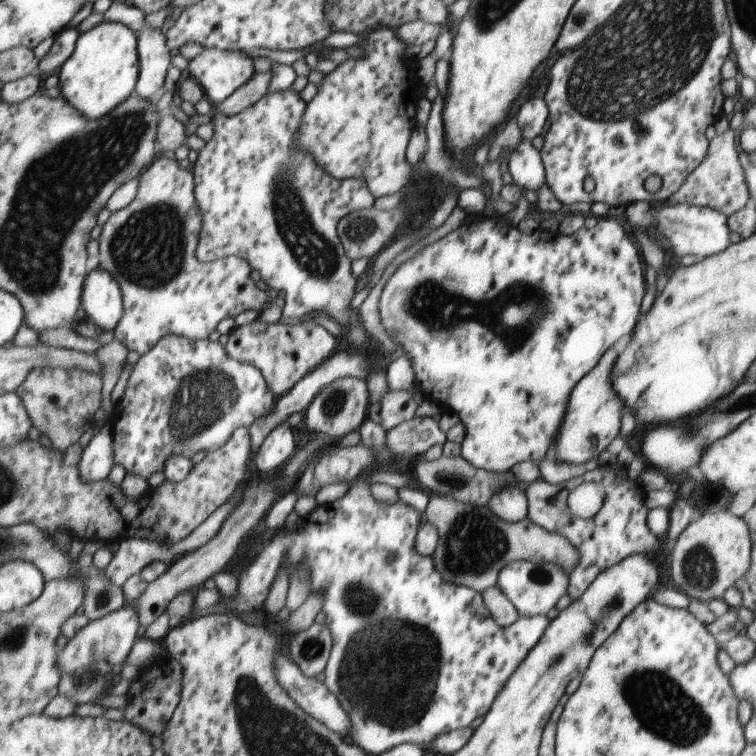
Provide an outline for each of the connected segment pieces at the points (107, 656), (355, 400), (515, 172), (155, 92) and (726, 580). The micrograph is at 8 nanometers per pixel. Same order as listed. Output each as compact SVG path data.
M128 603L121 610L111 612L101 620L90 622L73 640L68 640L64 648L59 651L59 668L62 669L62 674L75 674L77 670L89 668L91 664L101 660L115 667L123 666L139 637L140 626L139 610L135 606L129 606Z
M341 377L323 386L320 392L317 392L303 412L304 423L311 432L333 434L334 438L339 439L347 432L357 430L361 426L361 420L365 418L365 406L367 406L366 381Z
M522 138L509 154L507 170L512 182L524 190L539 190L546 182L541 152L537 152L525 138Z
M143 29L139 34L140 68L136 94L155 102L162 93L166 76L173 65L167 34L159 29Z
M724 510L707 512L697 520L690 522L677 536L671 553L669 554L669 574L674 586L679 589L690 600L708 603L710 600L721 599L721 592L733 586L749 568L750 538L747 526L742 517Z

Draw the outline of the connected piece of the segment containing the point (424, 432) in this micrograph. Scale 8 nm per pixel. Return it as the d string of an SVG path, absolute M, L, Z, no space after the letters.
M431 417L411 418L385 432L385 446L391 456L419 456L429 446L442 445L444 432L437 427L437 419Z

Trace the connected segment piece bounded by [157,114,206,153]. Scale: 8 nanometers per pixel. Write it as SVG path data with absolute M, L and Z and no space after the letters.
M172 114L160 119L157 142L158 147L165 152L175 152L177 148L187 144L188 149L199 153L206 145L206 142L202 142L202 139L197 139L196 136L187 136L185 124Z

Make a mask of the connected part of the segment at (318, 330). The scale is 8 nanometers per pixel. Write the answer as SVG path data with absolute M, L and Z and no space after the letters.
M254 320L236 327L229 333L226 349L231 358L258 365L263 376L266 376L270 391L275 396L283 396L298 380L315 370L321 362L336 352L336 341L337 337L313 321L283 324L278 320L273 324L267 324L263 320Z

